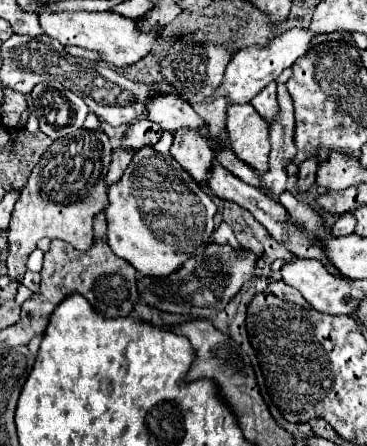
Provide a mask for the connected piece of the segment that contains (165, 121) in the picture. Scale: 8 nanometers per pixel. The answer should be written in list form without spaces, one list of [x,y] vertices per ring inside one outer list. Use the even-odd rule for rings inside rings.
[[[154,97],[154,101],[148,105],[148,119],[160,125],[164,131],[208,127],[192,105],[180,97]]]

